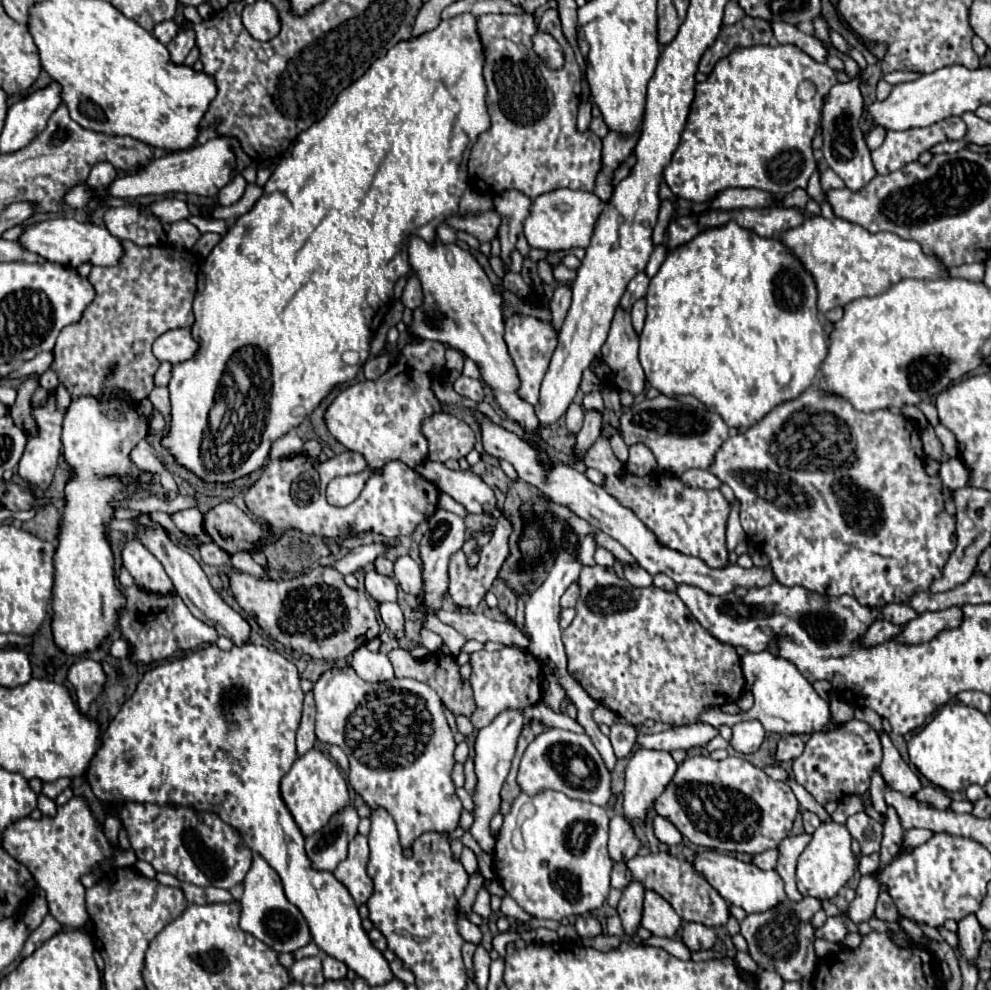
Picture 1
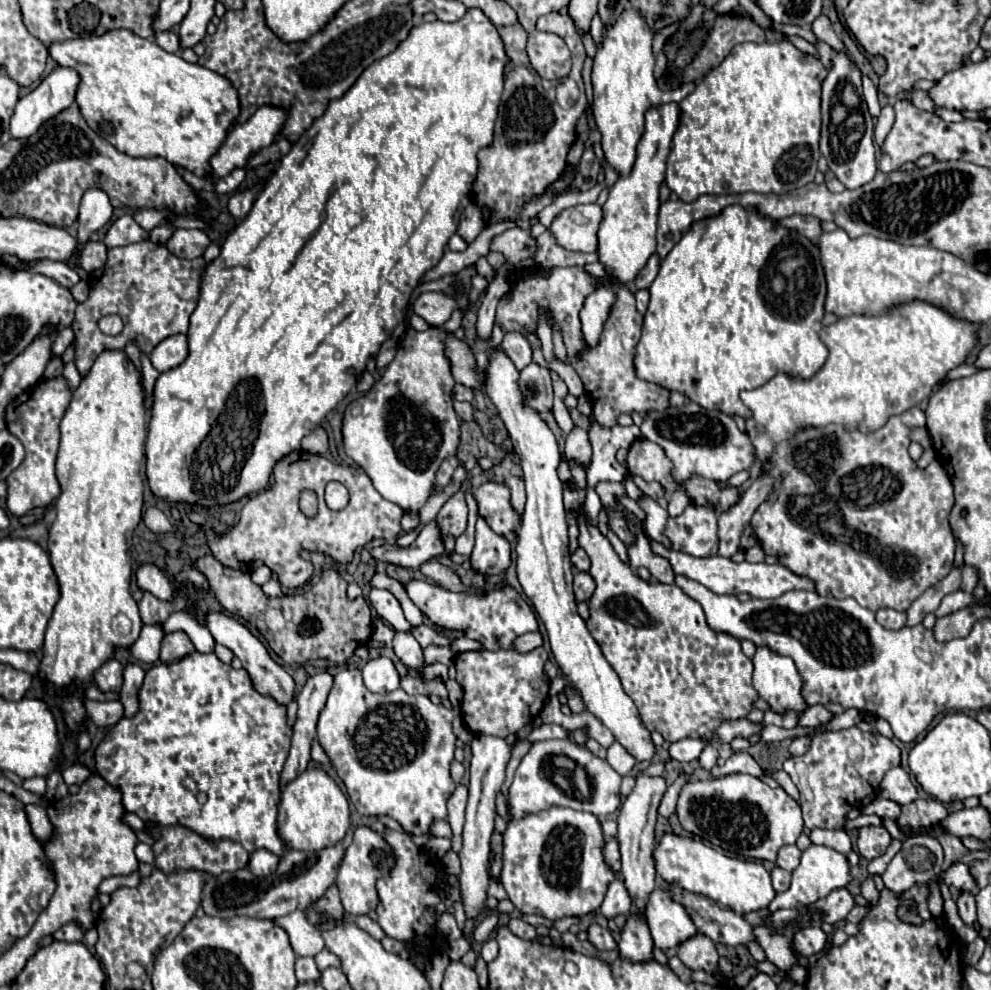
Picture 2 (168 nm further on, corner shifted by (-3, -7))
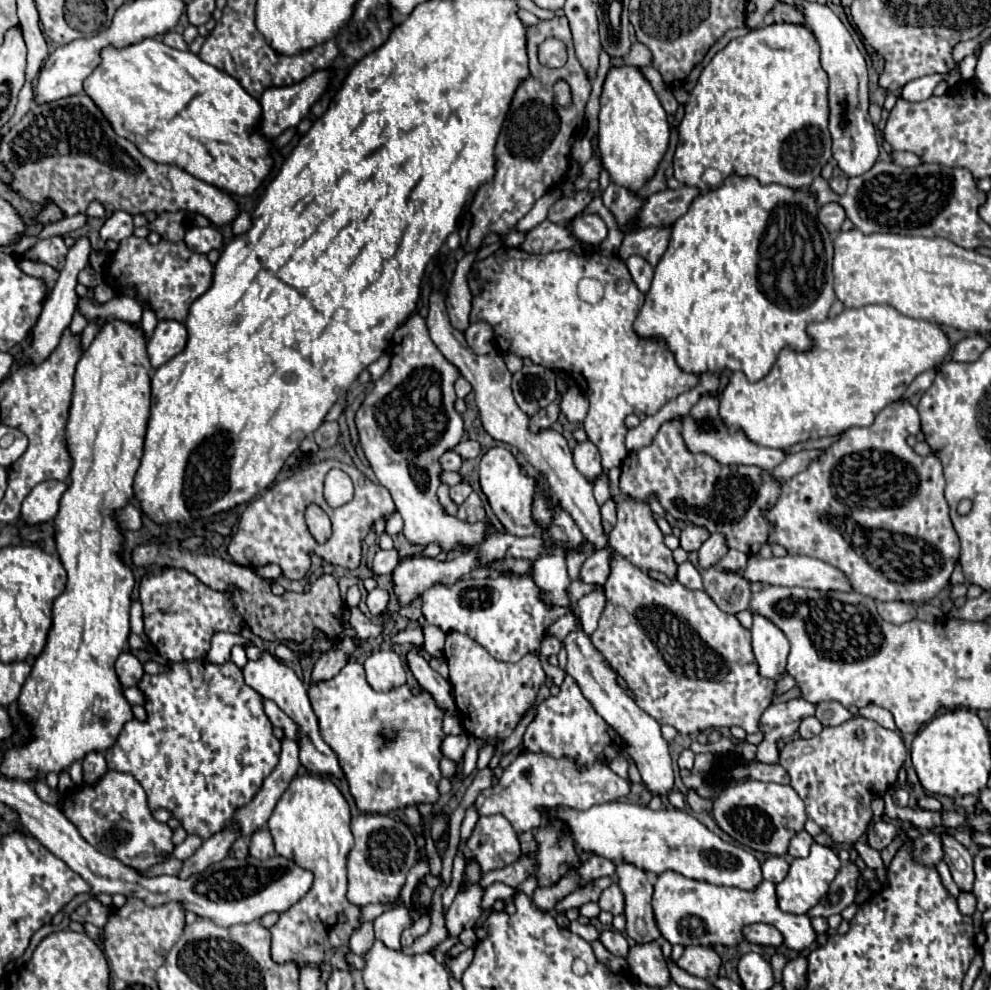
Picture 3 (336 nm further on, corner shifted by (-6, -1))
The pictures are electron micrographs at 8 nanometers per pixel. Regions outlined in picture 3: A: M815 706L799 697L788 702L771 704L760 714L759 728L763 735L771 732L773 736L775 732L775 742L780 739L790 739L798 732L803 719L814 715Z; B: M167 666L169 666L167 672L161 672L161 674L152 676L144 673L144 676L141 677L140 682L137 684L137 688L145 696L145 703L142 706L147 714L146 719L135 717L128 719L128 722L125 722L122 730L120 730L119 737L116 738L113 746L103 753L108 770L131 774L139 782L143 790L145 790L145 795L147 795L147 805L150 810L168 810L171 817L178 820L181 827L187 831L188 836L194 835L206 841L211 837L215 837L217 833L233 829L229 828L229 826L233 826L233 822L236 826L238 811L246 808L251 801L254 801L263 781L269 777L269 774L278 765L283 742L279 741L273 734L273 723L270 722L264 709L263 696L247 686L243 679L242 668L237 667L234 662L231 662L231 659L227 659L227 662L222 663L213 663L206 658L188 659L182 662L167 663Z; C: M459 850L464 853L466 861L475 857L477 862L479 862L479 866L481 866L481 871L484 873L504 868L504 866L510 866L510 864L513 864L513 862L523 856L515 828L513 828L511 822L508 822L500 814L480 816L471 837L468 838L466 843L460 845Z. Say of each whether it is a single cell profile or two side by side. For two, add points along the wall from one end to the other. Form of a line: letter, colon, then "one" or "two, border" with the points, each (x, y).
A: one
B: one
C: one

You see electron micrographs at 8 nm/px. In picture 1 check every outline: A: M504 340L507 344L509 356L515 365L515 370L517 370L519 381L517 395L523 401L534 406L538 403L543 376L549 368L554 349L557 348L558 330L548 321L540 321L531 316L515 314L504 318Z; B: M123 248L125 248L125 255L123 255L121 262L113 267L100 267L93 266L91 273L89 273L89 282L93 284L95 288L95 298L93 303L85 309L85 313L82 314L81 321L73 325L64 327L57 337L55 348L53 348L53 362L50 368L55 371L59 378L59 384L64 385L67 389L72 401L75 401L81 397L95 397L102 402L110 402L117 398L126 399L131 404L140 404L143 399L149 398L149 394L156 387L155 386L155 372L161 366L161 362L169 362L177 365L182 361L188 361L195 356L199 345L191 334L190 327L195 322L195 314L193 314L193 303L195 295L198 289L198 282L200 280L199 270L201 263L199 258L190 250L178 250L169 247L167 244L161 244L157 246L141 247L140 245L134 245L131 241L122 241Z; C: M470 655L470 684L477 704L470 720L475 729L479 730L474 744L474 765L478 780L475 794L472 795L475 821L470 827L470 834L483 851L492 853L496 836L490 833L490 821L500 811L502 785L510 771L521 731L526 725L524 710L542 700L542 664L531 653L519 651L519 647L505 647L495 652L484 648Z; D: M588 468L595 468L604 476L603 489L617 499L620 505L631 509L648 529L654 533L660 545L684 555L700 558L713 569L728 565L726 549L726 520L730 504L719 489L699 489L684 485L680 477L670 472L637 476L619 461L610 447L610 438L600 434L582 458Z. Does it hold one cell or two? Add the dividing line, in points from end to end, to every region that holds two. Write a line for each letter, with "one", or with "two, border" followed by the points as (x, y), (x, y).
A: one
B: two, border (189, 328), (170, 328), (152, 343), (152, 354), (160, 362)
C: two, border (523, 710), (512, 707), (505, 708), (489, 724), (486, 724), (479, 730)
D: one

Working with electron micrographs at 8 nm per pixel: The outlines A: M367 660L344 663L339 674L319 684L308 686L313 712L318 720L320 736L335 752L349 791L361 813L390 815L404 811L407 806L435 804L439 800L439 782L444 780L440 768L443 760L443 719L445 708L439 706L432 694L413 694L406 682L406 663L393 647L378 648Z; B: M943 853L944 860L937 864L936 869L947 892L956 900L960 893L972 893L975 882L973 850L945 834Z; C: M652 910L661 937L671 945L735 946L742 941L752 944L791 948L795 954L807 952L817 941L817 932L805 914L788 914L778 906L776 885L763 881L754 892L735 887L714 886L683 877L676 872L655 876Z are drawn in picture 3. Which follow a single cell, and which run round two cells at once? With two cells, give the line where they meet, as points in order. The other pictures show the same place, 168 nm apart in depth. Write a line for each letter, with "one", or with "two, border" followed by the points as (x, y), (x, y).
A: two, border (361, 660), (366, 681), (377, 691), (385, 691), (404, 684)
B: two, border (944, 860), (952, 875), (953, 882), (960, 892)
C: two, border (744, 940), (741, 931), (748, 923), (768, 923), (781, 934), (783, 947)

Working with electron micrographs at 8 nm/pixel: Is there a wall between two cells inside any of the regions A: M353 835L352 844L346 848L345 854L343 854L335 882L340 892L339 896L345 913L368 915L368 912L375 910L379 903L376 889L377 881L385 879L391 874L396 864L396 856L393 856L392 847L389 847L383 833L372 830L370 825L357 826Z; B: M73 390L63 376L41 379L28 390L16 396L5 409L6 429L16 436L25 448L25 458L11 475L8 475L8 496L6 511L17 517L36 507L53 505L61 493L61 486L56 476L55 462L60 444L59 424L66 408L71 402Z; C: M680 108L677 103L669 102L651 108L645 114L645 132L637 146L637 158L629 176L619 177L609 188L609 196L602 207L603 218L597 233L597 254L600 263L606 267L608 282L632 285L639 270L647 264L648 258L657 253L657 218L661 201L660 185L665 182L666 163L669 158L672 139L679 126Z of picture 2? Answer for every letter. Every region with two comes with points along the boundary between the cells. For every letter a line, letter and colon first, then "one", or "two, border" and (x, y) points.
A: one
B: one
C: one

